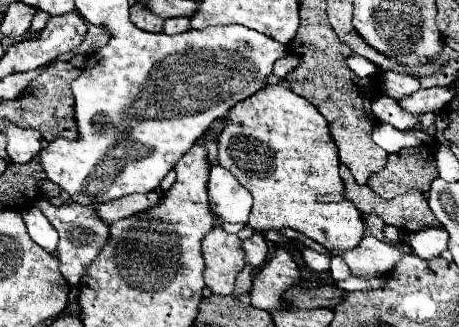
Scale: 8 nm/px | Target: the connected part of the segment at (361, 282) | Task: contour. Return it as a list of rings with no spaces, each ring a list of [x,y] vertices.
[[[350,276],[346,280],[334,280],[334,286],[346,292],[354,292],[354,290],[374,290],[378,286],[384,286],[386,278],[362,278],[362,276]]]

